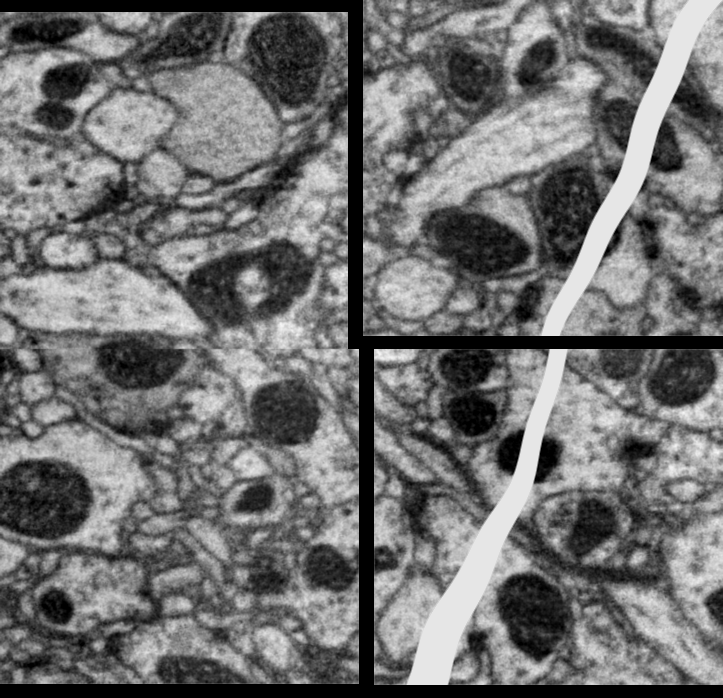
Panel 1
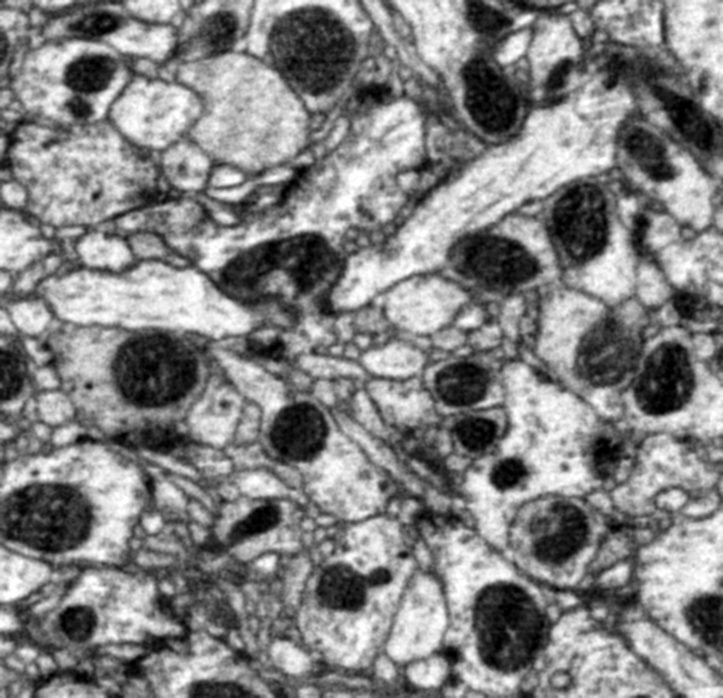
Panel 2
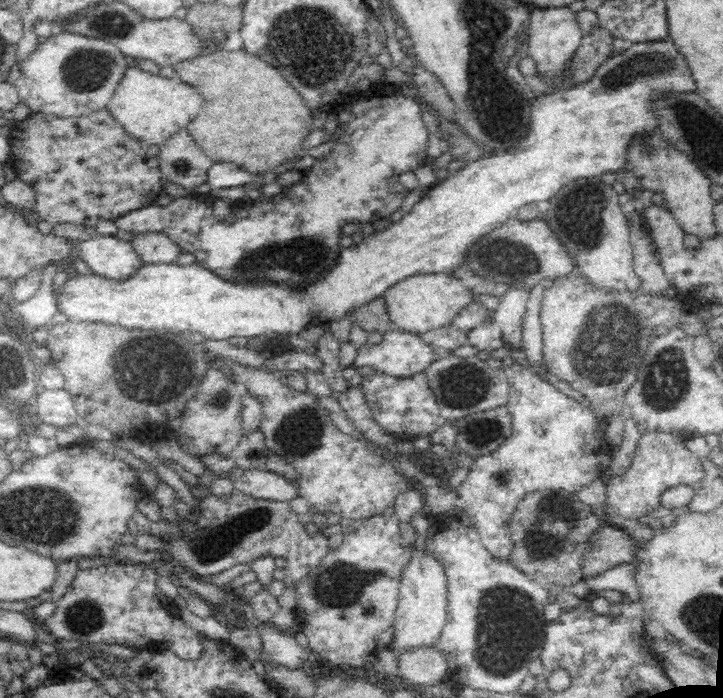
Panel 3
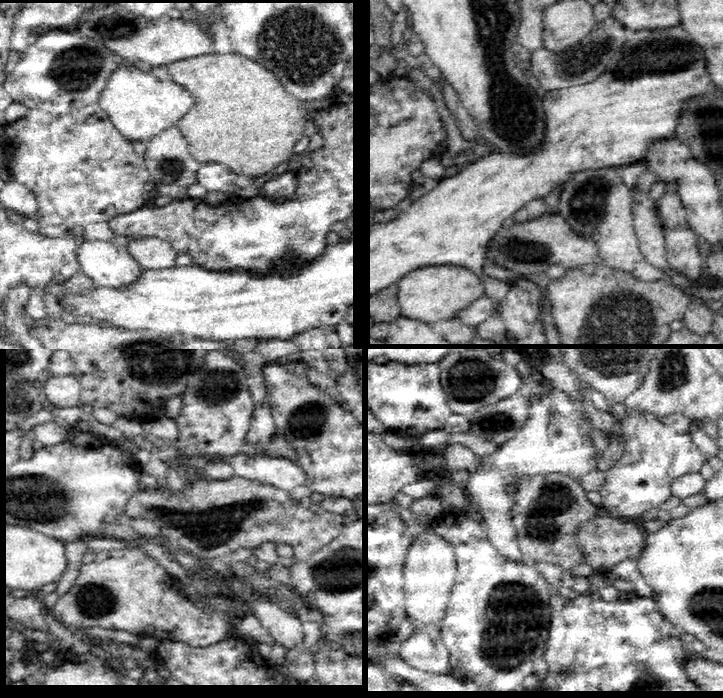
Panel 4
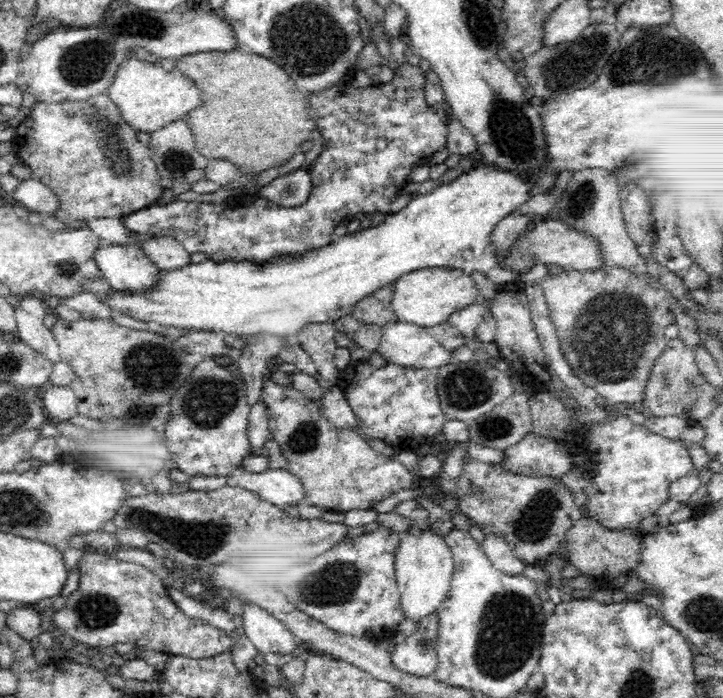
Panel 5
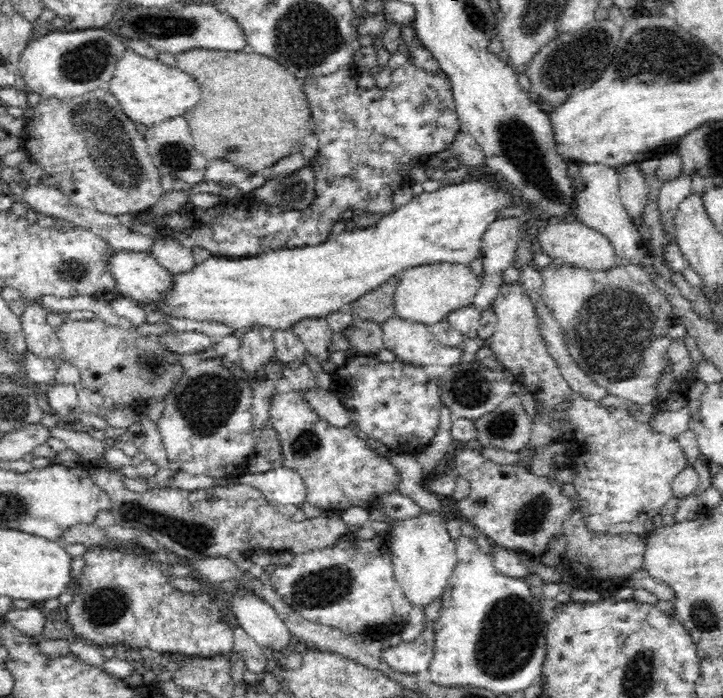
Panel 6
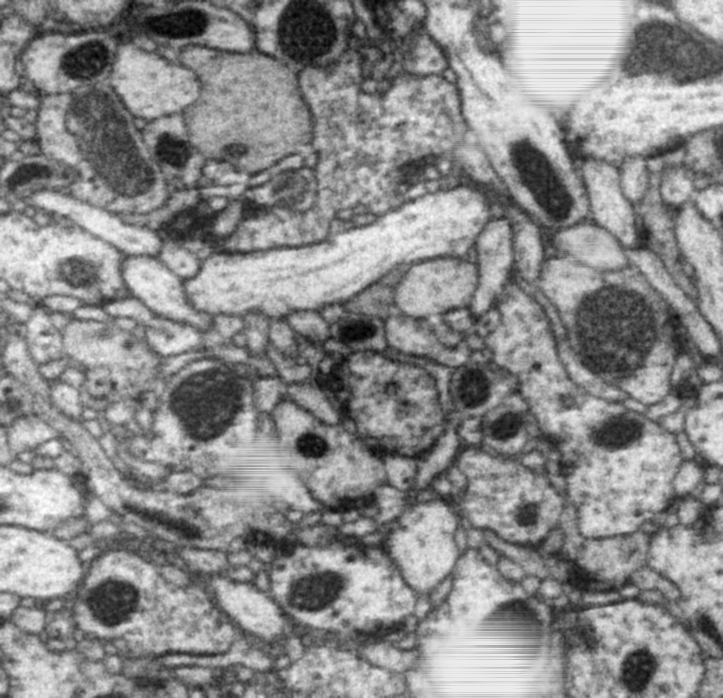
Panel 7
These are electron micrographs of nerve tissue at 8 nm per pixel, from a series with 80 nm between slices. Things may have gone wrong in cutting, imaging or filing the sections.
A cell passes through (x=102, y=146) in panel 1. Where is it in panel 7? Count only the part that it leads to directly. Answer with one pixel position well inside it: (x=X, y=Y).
(x=150, y=86)

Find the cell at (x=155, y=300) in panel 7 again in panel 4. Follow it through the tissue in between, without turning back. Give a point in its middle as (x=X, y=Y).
(x=111, y=266)

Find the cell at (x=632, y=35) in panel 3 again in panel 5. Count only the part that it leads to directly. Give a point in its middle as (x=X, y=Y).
(x=647, y=9)

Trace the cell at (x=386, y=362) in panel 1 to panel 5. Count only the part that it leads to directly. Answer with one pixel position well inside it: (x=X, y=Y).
(x=404, y=344)

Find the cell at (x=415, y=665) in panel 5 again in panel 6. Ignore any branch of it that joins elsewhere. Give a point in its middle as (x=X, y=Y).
(x=414, y=658)

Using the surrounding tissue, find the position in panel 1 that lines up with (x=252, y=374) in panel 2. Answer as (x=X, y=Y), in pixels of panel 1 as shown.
(x=239, y=355)

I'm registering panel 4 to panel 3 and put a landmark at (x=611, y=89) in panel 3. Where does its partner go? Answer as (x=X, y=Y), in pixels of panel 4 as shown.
(x=619, y=83)

